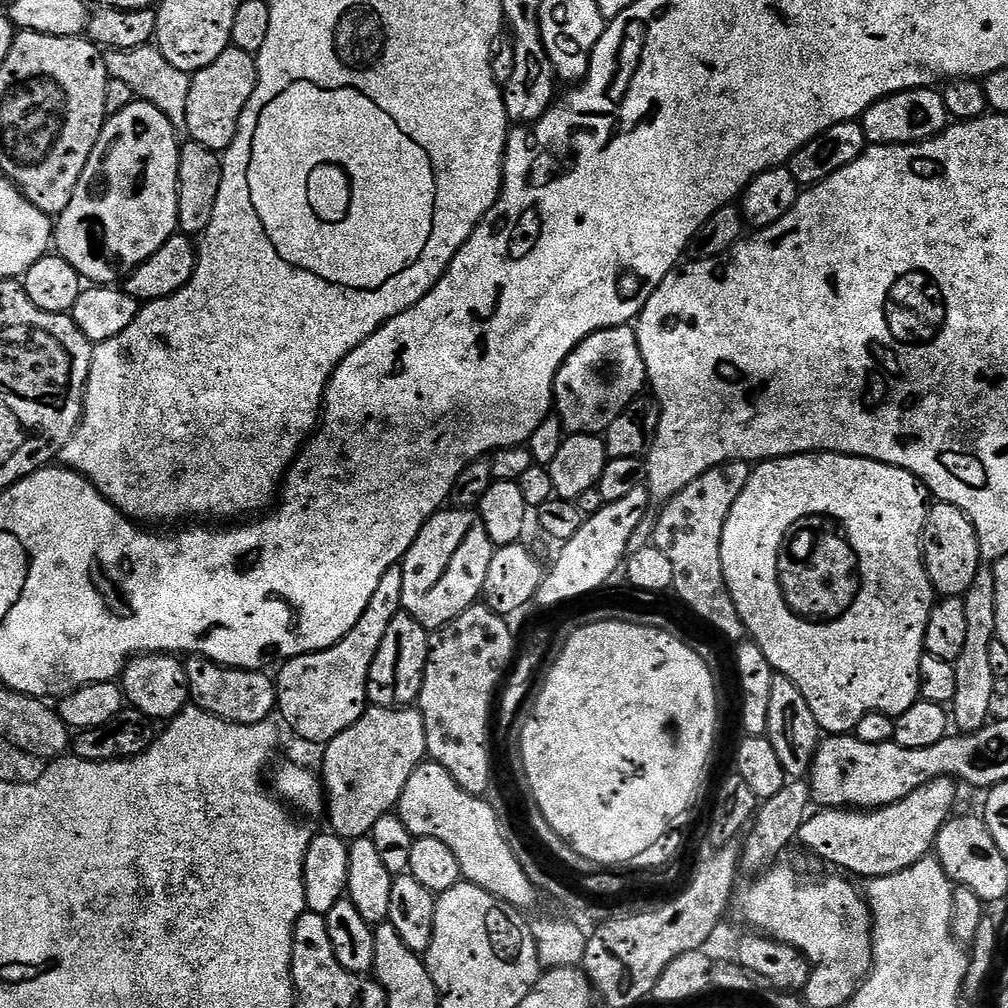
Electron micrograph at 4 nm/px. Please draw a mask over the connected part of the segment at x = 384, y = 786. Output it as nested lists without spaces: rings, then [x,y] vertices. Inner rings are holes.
[[[369,707],[338,738],[323,749],[322,783],[326,793],[326,817],[331,831],[351,842],[367,836],[378,818],[389,815],[399,805],[410,774],[425,763],[426,722],[415,707]]]

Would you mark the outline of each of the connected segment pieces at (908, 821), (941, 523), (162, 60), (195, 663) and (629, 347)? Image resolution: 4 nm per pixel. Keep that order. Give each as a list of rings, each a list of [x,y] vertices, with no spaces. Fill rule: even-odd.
[[[943,776],[885,808],[820,808],[813,811],[801,826],[798,844],[809,848],[818,859],[845,868],[840,869],[845,873],[853,872],[848,873],[853,877],[875,878],[898,874],[925,859],[935,849],[942,826],[953,815],[956,787],[955,779]]]
[[[933,503],[924,527],[922,543],[924,545],[924,565],[933,589],[941,597],[963,597],[970,582],[974,582],[974,574],[978,574],[982,567],[976,531],[968,521],[965,512],[949,504]]]
[[[144,45],[132,51],[114,51],[107,49],[104,52],[104,61],[111,79],[125,82],[130,86],[133,95],[145,103],[152,104],[162,110],[170,119],[176,130],[176,137],[180,143],[188,142],[188,127],[186,126],[186,103],[190,90],[191,77],[189,73],[180,71],[168,62],[165,56],[155,45]]]
[[[205,656],[187,657],[184,664],[184,673],[188,683],[188,699],[193,705],[210,714],[214,714],[223,720],[229,720],[235,724],[257,724],[277,711],[276,706],[276,681],[271,675],[267,676],[267,671],[253,670],[250,668],[227,668],[221,664],[216,664],[212,660],[207,660]]]
[[[635,327],[604,328],[590,334],[566,358],[556,375],[554,408],[572,434],[602,434],[645,391],[648,371]]]

